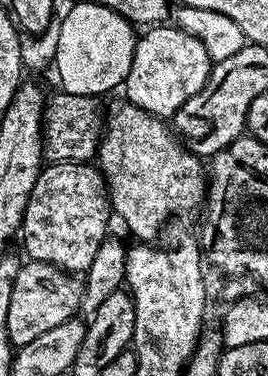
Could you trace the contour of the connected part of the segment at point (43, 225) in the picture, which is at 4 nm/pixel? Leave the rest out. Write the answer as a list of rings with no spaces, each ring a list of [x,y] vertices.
[[[49,162],[35,180],[35,188],[31,188],[31,196],[27,200],[21,221],[19,242],[25,245],[32,261],[46,262],[66,272],[84,272],[89,269],[91,260],[95,260],[99,244],[103,244],[110,233],[109,218],[111,219],[109,188],[96,165],[89,162]]]

